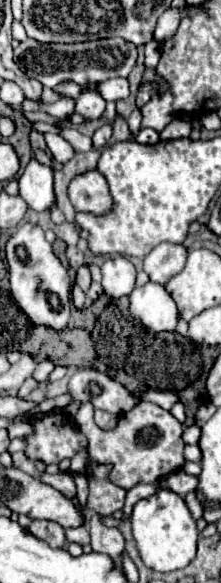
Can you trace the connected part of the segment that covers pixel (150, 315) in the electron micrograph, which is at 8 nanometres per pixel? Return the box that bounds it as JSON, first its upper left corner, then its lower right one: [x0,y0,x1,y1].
[130,282,178,332]

